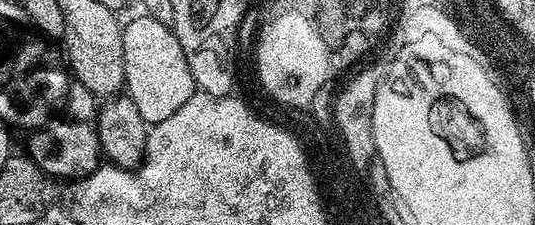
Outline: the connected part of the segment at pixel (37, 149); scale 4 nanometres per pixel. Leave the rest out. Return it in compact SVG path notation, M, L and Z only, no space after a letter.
M76 83L69 88L66 98L68 117L35 130L28 141L27 156L32 158L36 166L49 178L65 177L65 182L79 181L81 177L89 177L102 164L100 140L96 130L98 116L98 99L86 87Z

